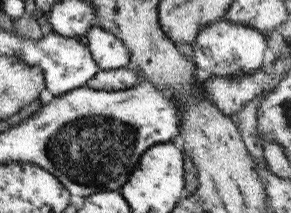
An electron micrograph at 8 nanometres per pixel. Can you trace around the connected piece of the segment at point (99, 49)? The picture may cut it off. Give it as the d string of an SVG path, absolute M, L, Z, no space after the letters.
M98 26L92 27L87 37L87 49L100 70L124 69L130 65L130 46L119 37Z

